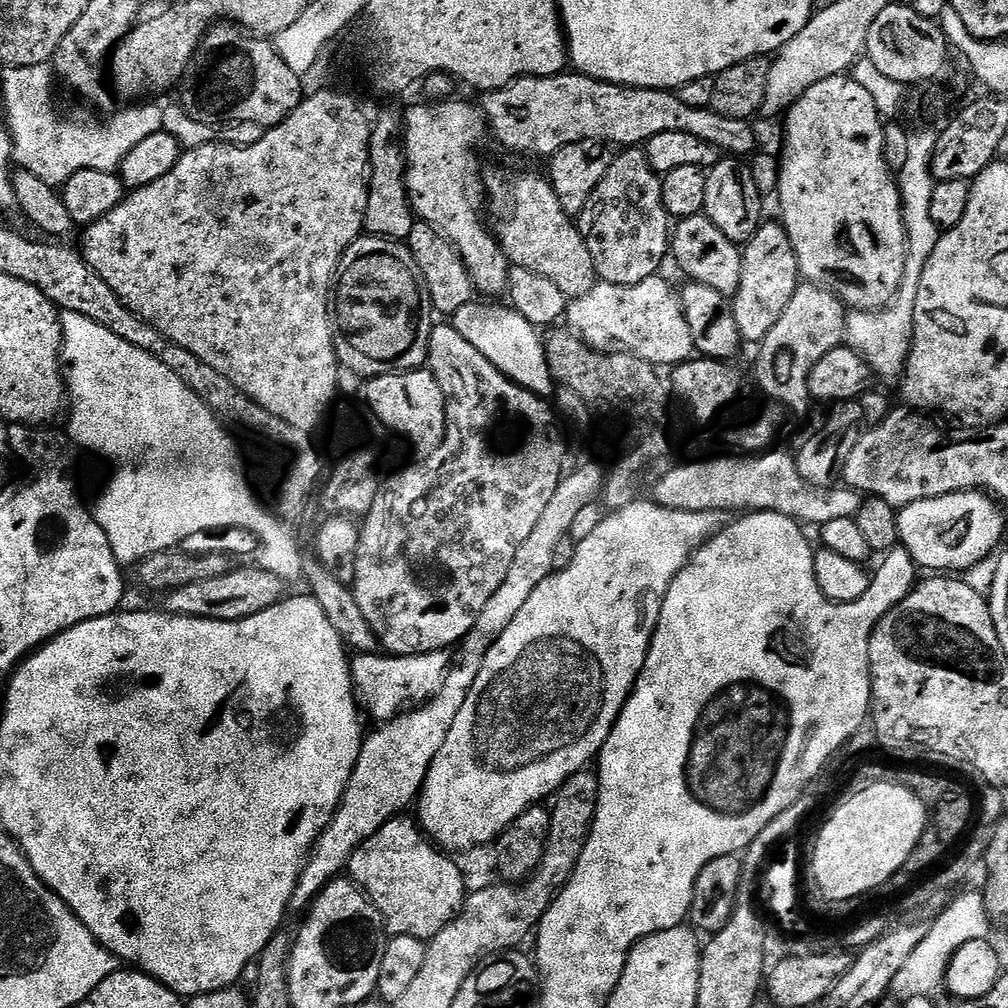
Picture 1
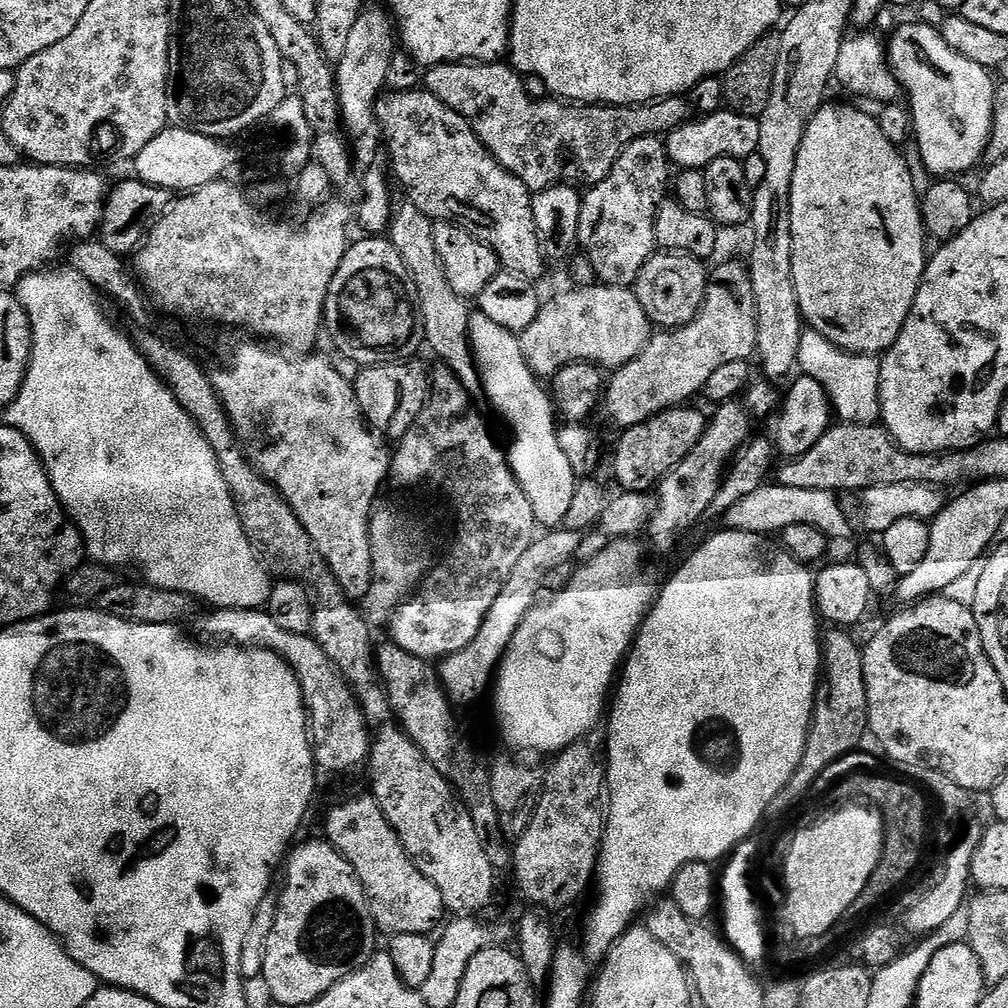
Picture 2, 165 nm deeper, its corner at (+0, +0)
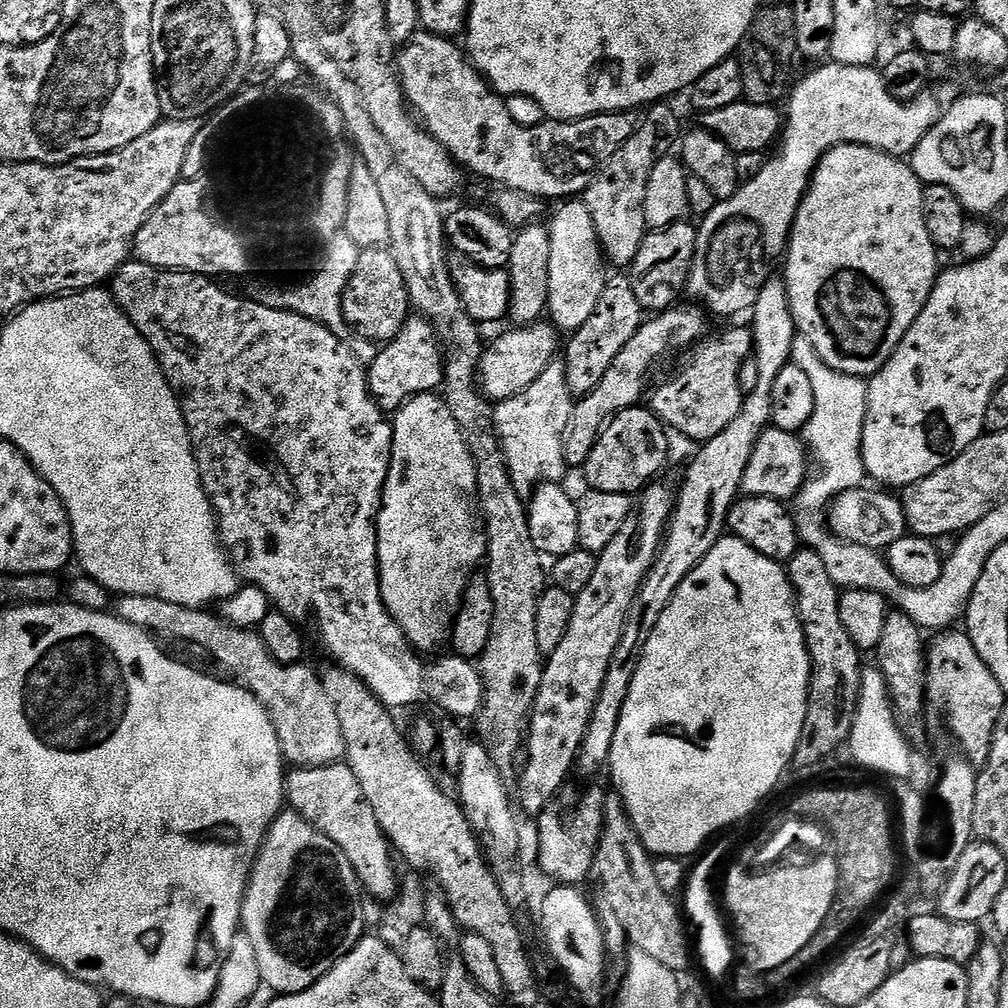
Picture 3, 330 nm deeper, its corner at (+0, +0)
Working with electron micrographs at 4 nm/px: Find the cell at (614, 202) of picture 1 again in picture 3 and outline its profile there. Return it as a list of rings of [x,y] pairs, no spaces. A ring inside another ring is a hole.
[[[657,102],[643,113],[637,123],[634,134],[618,146],[618,150],[605,162],[604,167],[596,173],[582,201],[589,208],[597,237],[603,248],[603,254],[609,265],[617,264],[617,269],[624,270],[636,263],[638,250],[650,229],[646,226],[646,182],[650,182],[650,174],[654,166],[664,156],[669,155],[677,147],[682,136],[680,120],[671,108],[671,103]]]

